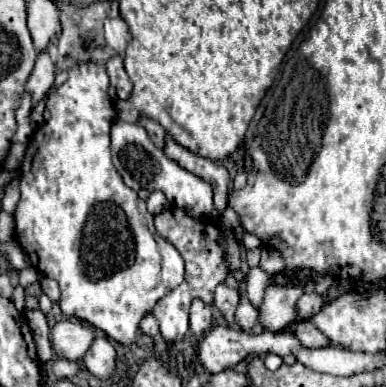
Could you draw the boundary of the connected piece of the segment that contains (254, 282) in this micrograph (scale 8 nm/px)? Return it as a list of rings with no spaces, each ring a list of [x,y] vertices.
[[[258,266],[255,267],[255,270],[251,268],[248,271],[244,283],[245,291],[250,303],[260,311],[260,303],[262,303],[263,300],[264,289],[266,289],[268,285],[274,283],[273,277],[264,273]]]

